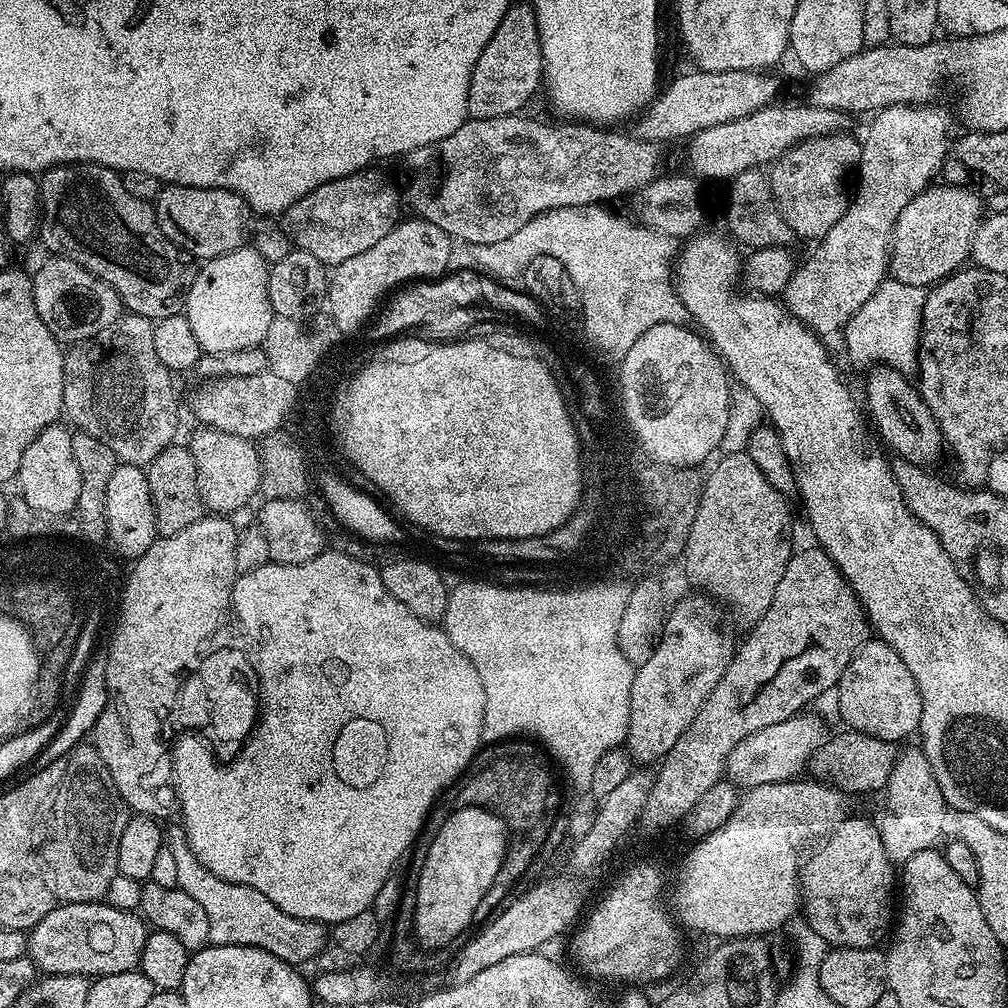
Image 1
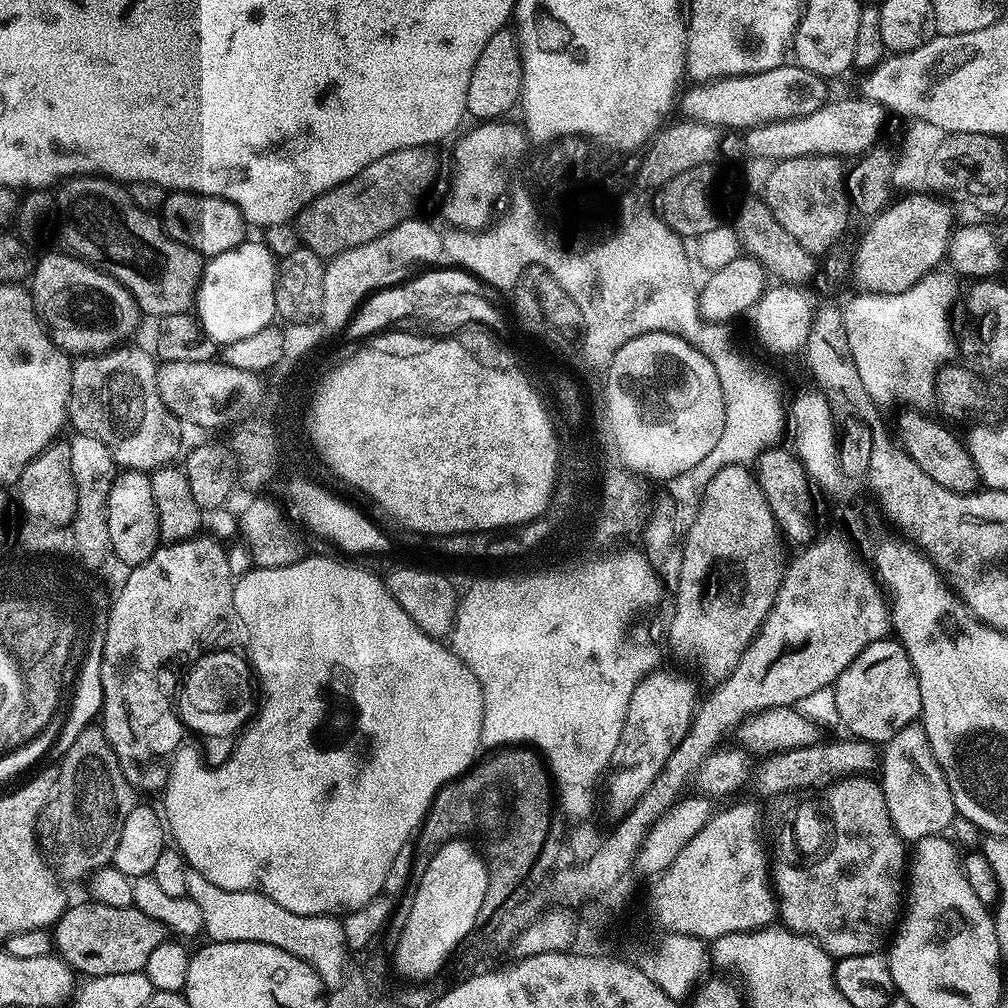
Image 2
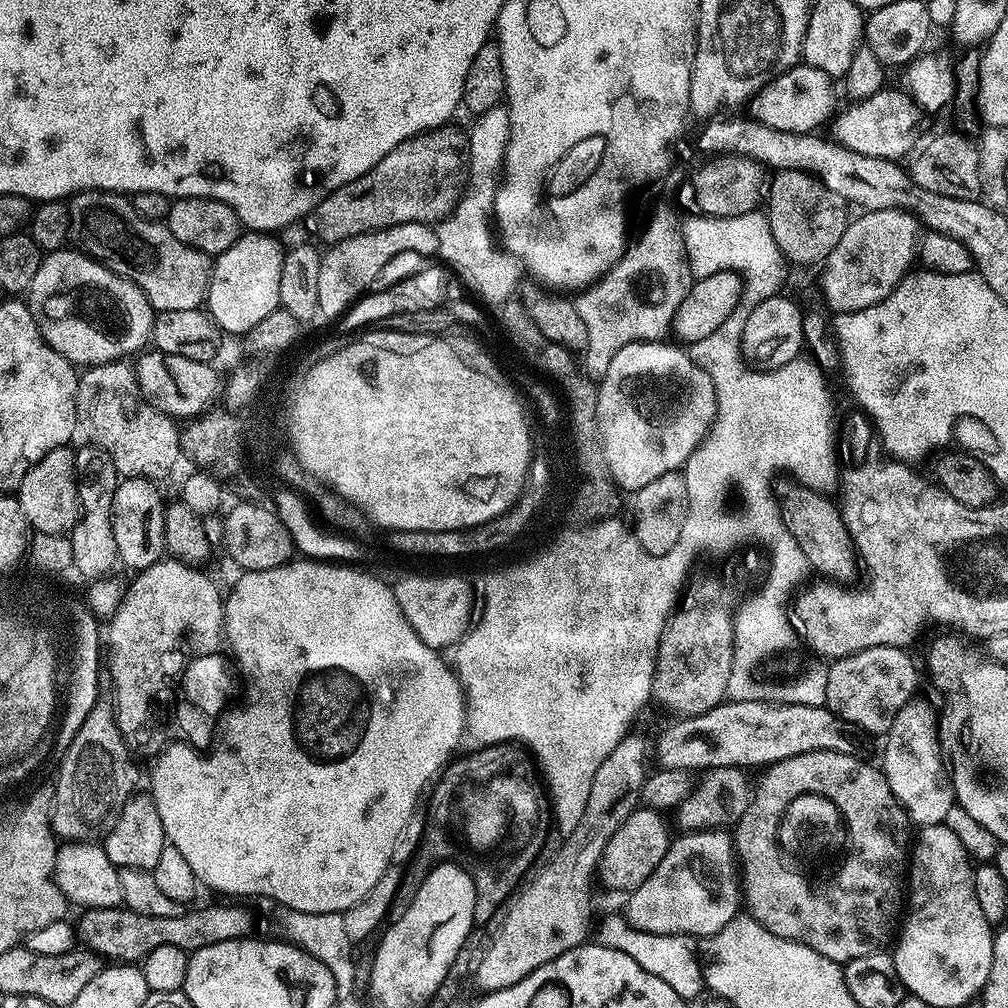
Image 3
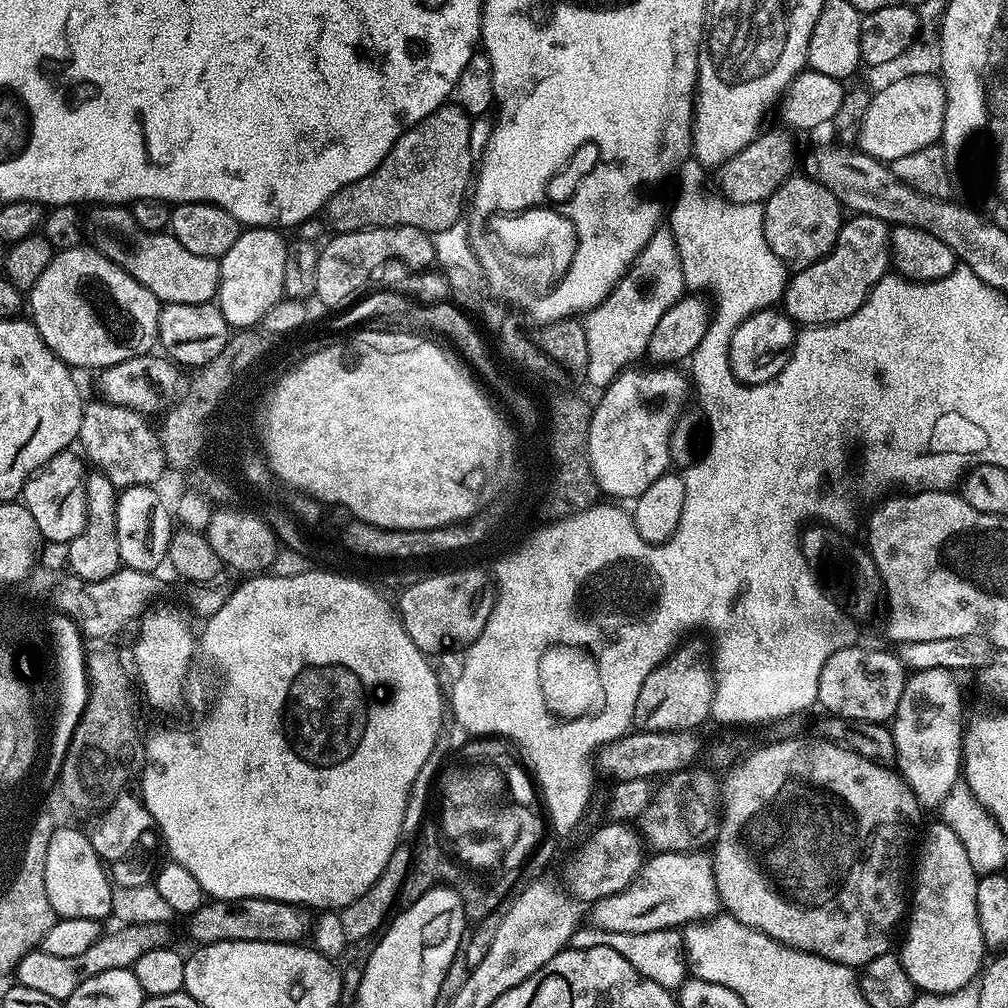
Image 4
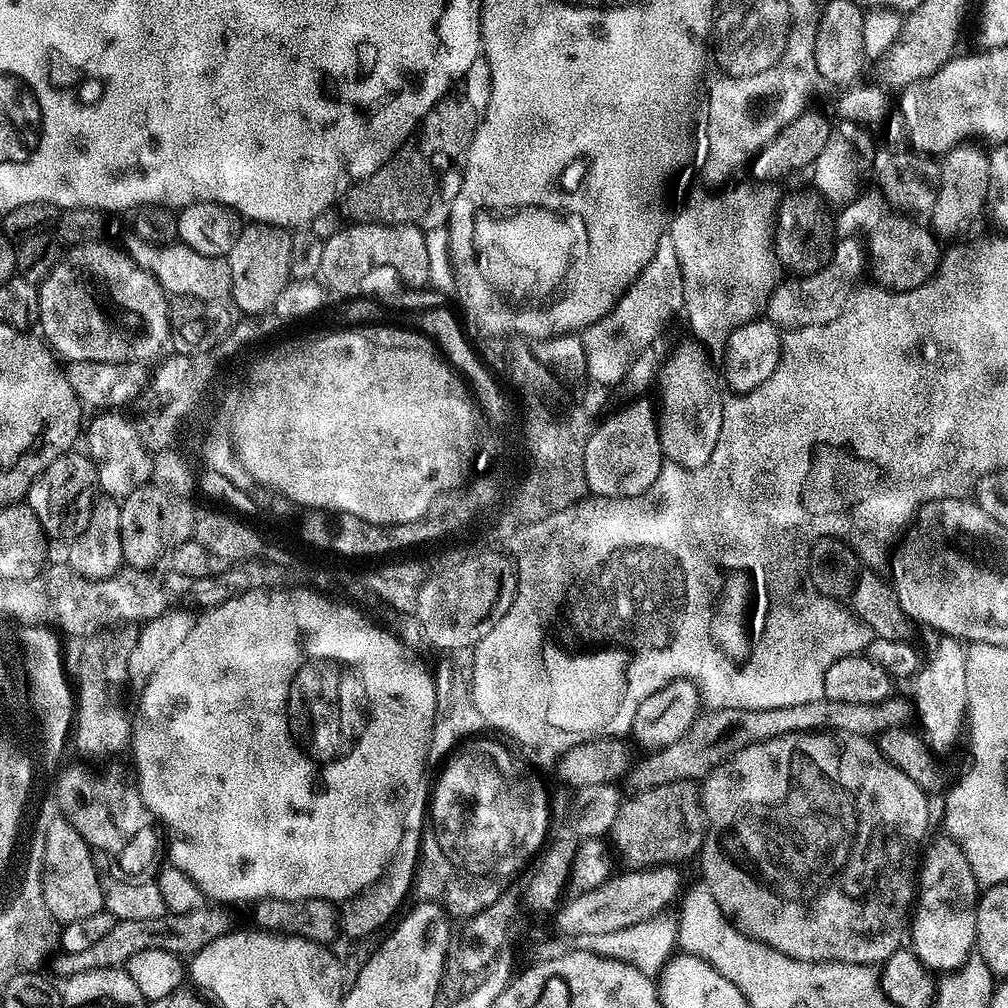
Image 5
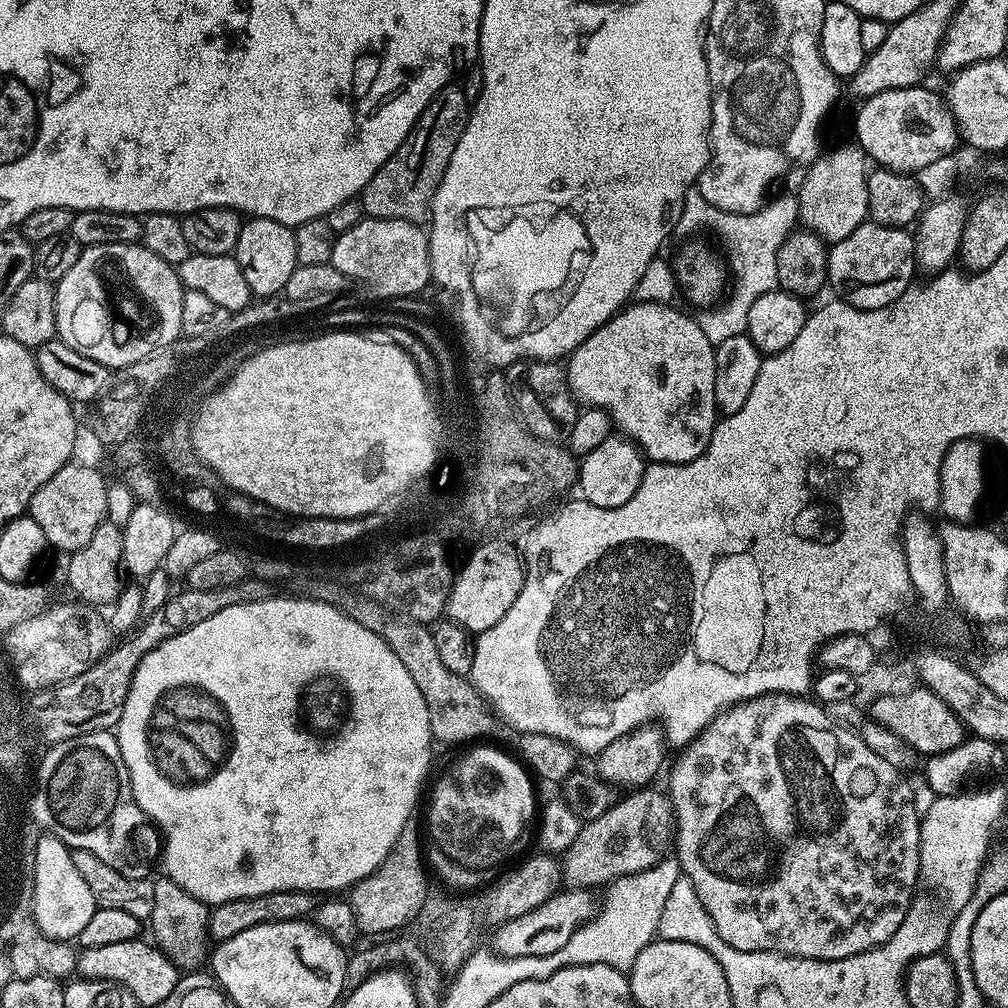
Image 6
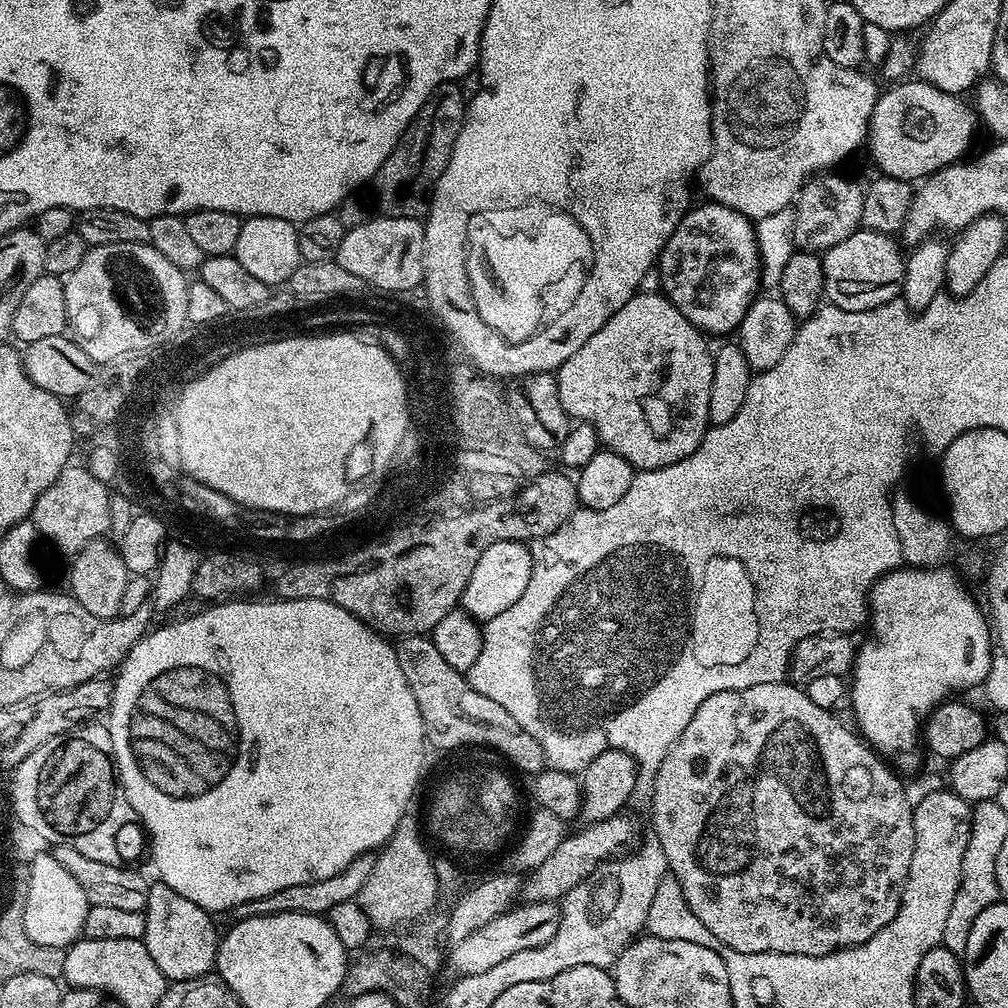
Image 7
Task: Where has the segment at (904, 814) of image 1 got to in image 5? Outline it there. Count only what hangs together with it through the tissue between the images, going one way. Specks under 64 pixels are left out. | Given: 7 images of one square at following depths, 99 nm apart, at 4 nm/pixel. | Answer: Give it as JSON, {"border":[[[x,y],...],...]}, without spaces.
{"border":[[[945,636],[939,640],[930,662],[913,677],[912,696],[921,722],[924,724],[923,741],[933,751],[941,752],[956,740],[967,715],[966,646],[959,637]]]}

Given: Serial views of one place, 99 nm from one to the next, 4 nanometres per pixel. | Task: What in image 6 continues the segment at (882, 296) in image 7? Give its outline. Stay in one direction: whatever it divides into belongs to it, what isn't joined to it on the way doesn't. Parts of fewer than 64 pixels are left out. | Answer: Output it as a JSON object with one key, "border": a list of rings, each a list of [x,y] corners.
{"border":[[[865,222],[858,226],[858,230],[854,230],[854,234],[850,234],[850,238],[842,238],[828,250],[828,284],[836,287],[844,295],[841,297],[856,308],[885,308],[890,302],[897,300],[907,288],[913,287],[917,279],[916,272],[918,273],[916,237],[908,228]]]}

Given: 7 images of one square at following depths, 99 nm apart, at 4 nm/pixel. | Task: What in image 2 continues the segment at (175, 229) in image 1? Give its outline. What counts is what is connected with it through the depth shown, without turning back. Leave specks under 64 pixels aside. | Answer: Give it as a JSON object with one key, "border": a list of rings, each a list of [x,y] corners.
{"border":[[[169,191],[158,216],[170,238],[182,242],[182,246],[190,246],[205,258],[234,250],[234,246],[244,243],[250,231],[242,210],[238,210],[234,202],[221,196],[207,196],[197,192]]]}

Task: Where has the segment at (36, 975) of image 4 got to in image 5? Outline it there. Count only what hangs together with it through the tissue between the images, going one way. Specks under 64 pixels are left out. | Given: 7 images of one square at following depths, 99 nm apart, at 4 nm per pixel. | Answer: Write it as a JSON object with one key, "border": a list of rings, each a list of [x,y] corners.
{"border":[[[212,902],[193,912],[165,911],[158,918],[117,920],[114,930],[110,930],[100,941],[94,942],[94,946],[86,946],[86,950],[78,950],[78,954],[61,951],[51,961],[52,968],[60,978],[82,974],[95,968],[119,968],[141,950],[170,950],[170,954],[175,956],[191,958],[198,954],[198,950],[202,950],[202,946],[210,946],[214,938],[222,938],[233,931],[232,911],[231,907],[223,903]]]}

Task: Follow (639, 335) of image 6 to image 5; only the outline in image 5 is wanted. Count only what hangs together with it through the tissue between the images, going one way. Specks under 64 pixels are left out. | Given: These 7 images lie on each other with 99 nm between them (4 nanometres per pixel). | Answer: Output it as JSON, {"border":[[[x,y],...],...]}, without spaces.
{"border":[[[689,338],[673,350],[669,360],[667,357],[661,363],[658,373],[660,449],[667,463],[683,468],[694,469],[710,462],[710,454],[714,454],[718,446],[718,430],[722,430],[722,410],[726,396],[717,369],[716,372],[712,369],[708,358],[709,350],[702,343]]]}

